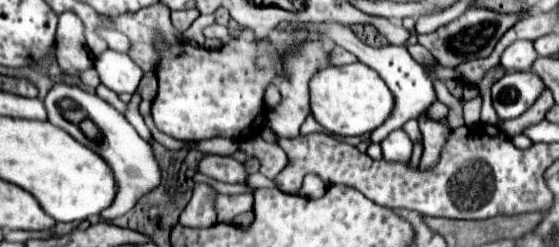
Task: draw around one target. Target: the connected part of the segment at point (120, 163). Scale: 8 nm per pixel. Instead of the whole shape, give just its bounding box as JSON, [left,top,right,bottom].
[45,82,161,220]

